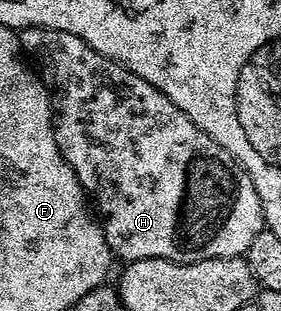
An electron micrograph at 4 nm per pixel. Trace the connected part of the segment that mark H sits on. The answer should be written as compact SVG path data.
M21 28L18 35L21 49L38 69L52 97L58 150L94 201L113 257L121 256L124 262L158 258L193 264L195 260L243 257L247 253L250 242L265 231L264 211L250 174L230 153L222 150L210 134L198 130L162 90L150 86L146 78L138 78L126 66L98 54L78 34L53 28Z

